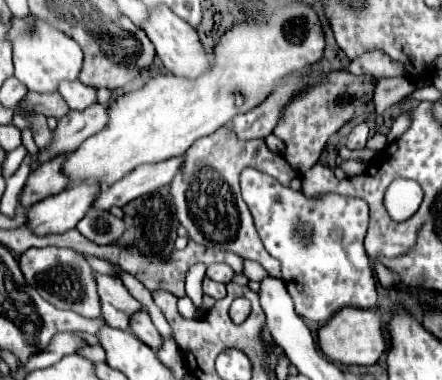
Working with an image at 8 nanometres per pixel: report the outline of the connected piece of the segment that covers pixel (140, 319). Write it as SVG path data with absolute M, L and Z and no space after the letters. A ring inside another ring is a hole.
M135 312L135 314L131 316L129 328L131 328L131 332L133 332L141 342L145 342L149 348L157 350L157 348L161 346L161 336L159 336L157 328L153 326L153 322L151 322L149 314Z

